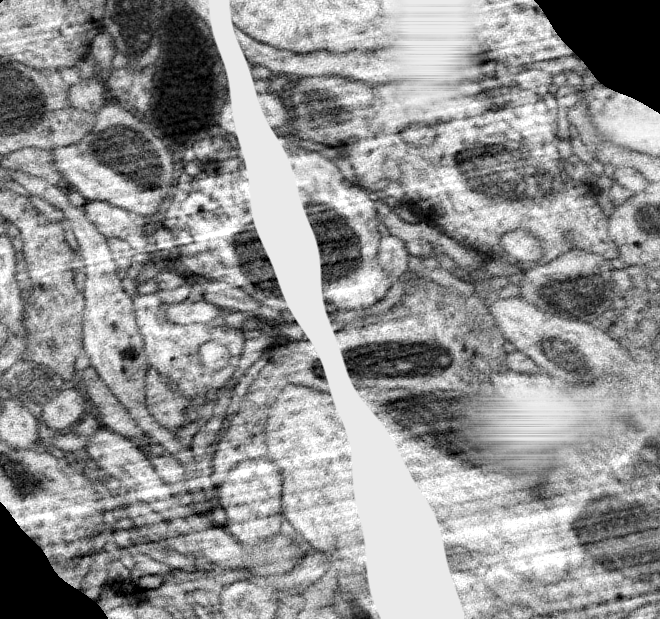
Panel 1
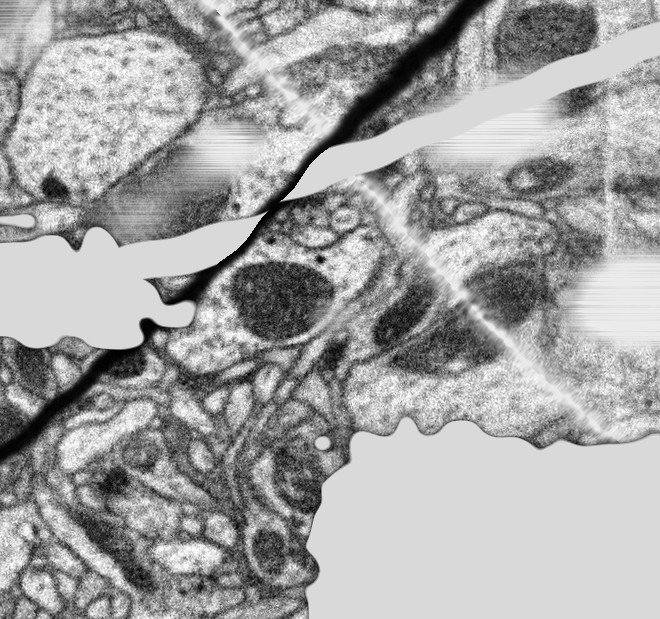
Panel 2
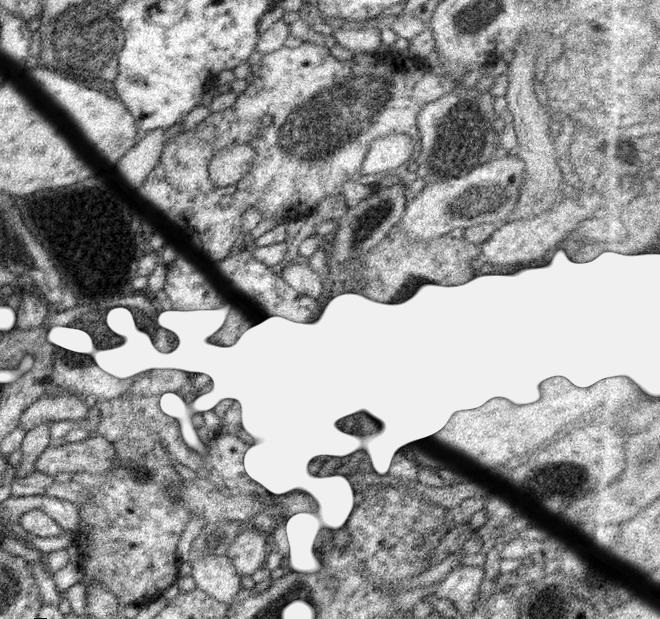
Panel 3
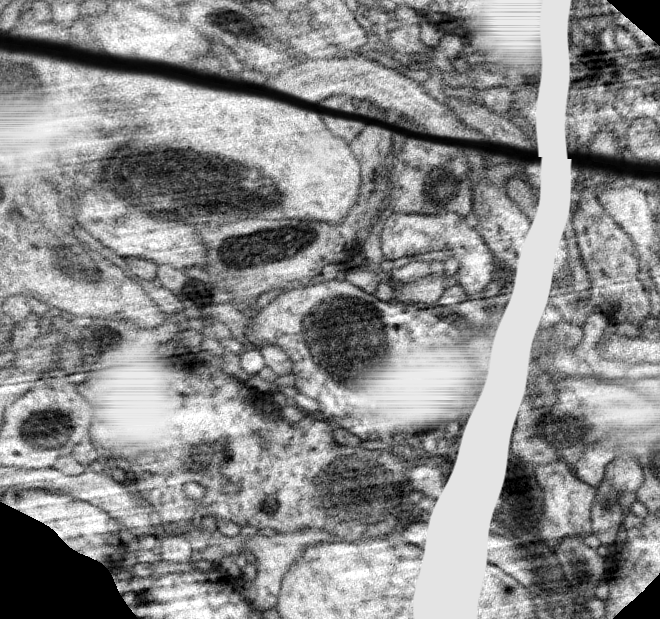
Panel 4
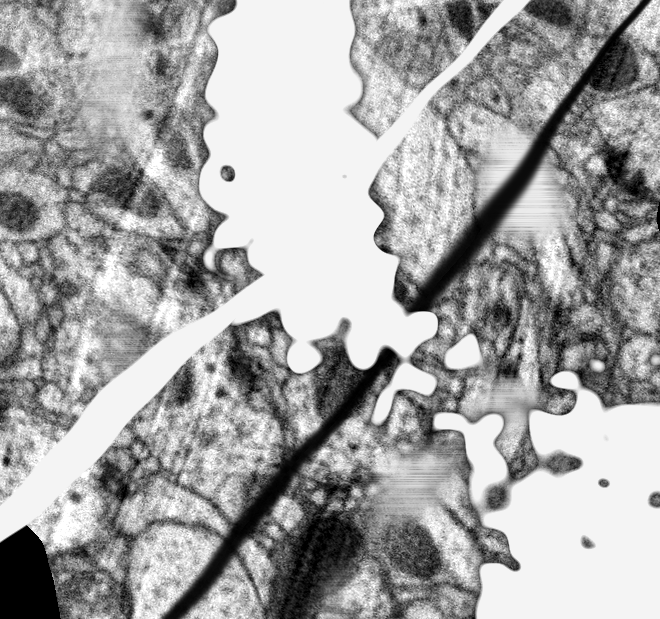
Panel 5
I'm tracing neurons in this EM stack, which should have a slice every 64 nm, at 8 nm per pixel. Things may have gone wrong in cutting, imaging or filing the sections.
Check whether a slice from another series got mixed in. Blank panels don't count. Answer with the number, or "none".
none

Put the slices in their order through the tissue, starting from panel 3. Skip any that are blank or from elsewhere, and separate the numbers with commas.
3, 1, 5, 4, 2

